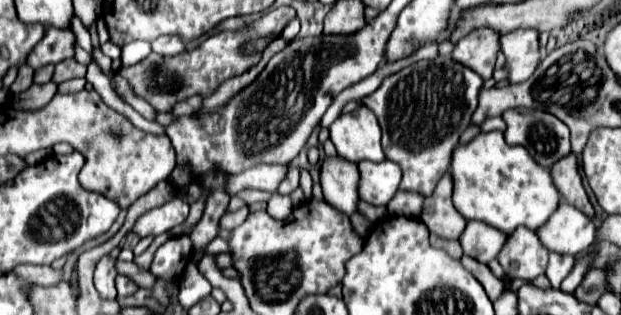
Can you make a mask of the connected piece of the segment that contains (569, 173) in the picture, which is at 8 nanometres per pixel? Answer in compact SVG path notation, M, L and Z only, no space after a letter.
M569 153L565 159L559 159L557 163L553 163L549 167L549 173L551 173L555 189L559 191L559 195L565 201L569 201L573 207L583 211L587 217L595 215L595 211L589 203L589 197L581 185L581 175L577 171L577 157L573 153Z

